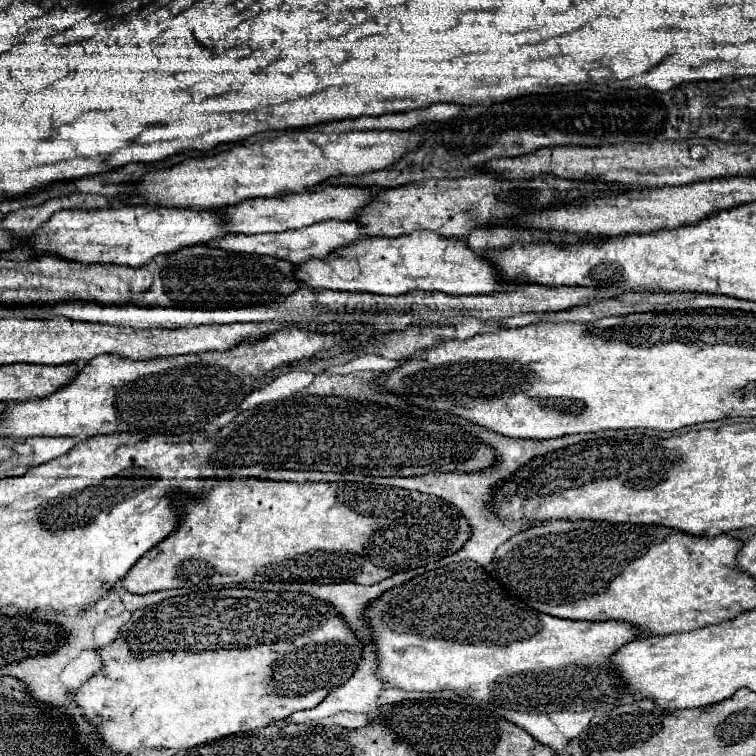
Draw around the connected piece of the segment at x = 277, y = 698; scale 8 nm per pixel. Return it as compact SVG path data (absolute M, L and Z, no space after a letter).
M228 587L228 589L210 589L206 593L190 593L182 597L172 597L156 605L156 609L138 609L132 613L132 617L122 625L120 637L108 645L106 649L98 651L104 667L98 675L94 675L90 681L86 681L76 691L76 703L80 705L82 713L94 721L98 727L98 733L102 741L116 753L134 753L142 747L166 747L166 749L188 749L200 743L208 743L232 733L244 733L258 727L266 727L272 721L286 719L294 711L312 709L316 707L330 691L344 685L356 665L362 659L362 641L356 637L356 633L346 625L346 621L340 617L340 613L320 601L314 599L308 593L296 593L296 591L260 591L260 589L246 589L246 587Z

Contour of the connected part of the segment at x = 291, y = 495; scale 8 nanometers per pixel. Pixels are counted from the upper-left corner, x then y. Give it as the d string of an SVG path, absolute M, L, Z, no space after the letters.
M220 479L220 485L216 485L210 493L206 493L200 499L186 499L184 495L176 497L184 515L182 525L176 533L172 533L166 541L158 543L150 553L142 555L138 563L126 573L126 577L120 581L122 587L130 593L152 593L162 589L178 589L178 587L202 587L202 585L242 585L248 581L254 583L280 583L280 581L304 581L304 583L340 583L340 581L354 581L362 585L374 585L378 581L388 579L394 573L410 571L422 567L424 557L446 557L464 547L464 543L470 539L472 529L464 513L454 509L448 501L442 501L434 495L426 495L420 491L406 491L398 487L380 487L380 485L366 485L366 483L286 483L286 481L264 481L264 479Z

